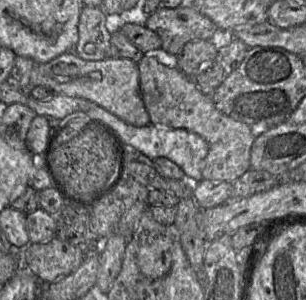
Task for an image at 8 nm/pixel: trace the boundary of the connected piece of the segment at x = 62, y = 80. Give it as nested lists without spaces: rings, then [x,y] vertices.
[[[70,52],[64,53],[47,63],[35,66],[27,80],[27,89],[35,86],[48,87],[55,94],[89,100],[136,127],[151,123],[140,93],[137,62],[129,58],[86,61]]]

